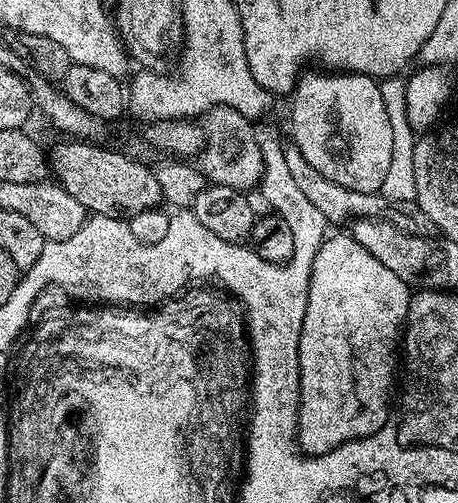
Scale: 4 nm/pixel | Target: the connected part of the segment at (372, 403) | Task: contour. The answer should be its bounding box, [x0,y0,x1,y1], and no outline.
[298,233,412,455]

